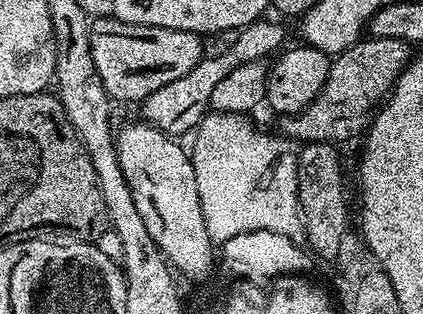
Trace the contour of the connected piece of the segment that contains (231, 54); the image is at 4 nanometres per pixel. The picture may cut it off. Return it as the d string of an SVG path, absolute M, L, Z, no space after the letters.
M257 19L247 27L238 29L237 42L233 42L233 46L225 50L225 54L200 60L197 66L193 66L193 70L189 70L189 74L185 74L185 78L177 78L177 82L169 82L169 86L161 86L161 90L149 94L141 102L142 119L148 124L154 124L172 138L182 137L182 132L194 133L211 108L213 89L217 82L223 81L233 70L237 70L237 66L245 62L266 61L274 57L288 43L286 30L278 24L280 21L267 19Z

